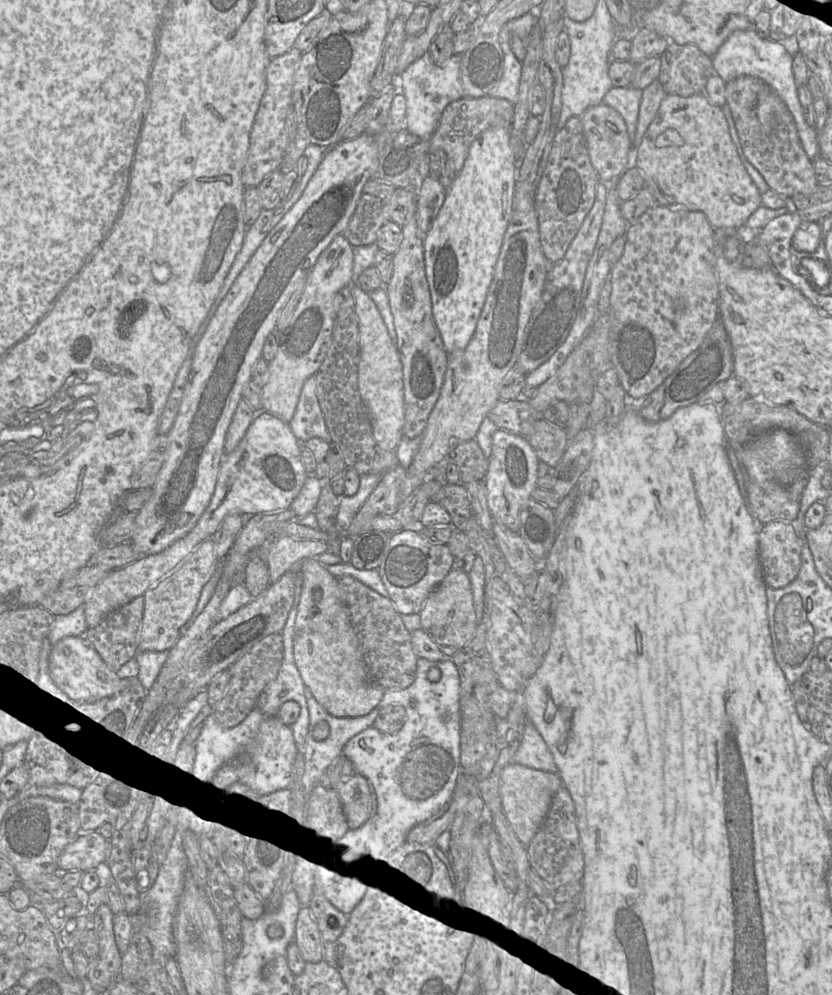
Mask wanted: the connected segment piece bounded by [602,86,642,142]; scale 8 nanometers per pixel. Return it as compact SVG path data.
M612 87L604 96L602 103L617 110L623 117L629 138L635 137L642 90L628 87Z

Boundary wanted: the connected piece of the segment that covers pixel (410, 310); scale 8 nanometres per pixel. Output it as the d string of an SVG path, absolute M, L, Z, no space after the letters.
M413 216L402 227L402 242L399 250L393 255L392 277L389 283L384 285L394 318L394 327L397 334L396 348L403 366L403 436L408 438L421 436L425 430L429 416L440 396L449 357L449 353L444 347L440 332L433 318L431 294L425 273L424 236L417 226L416 217Z

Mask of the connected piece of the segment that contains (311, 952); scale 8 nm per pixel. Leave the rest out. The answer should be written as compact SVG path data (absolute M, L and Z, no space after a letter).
M301 906L298 912L294 943L306 962L319 962L323 959L321 935L308 906Z

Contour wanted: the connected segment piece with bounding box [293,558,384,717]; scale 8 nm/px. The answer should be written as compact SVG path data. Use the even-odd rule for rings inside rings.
M316 558L300 563L302 591L294 624L295 665L317 702L335 717L360 717L380 703L384 689L371 681L348 610L339 597L338 578Z

